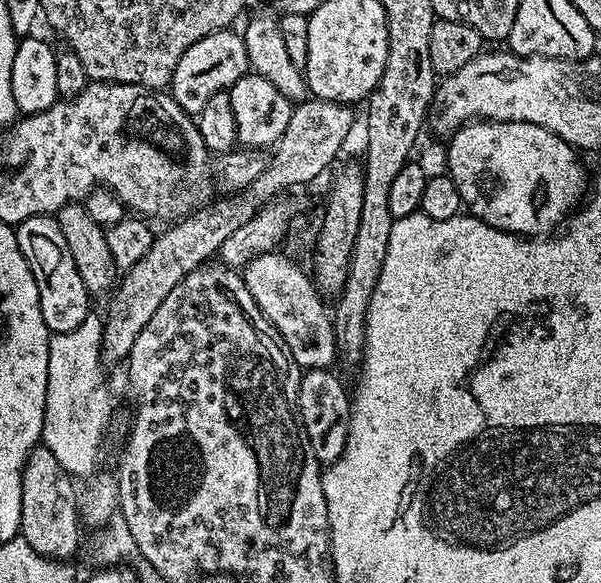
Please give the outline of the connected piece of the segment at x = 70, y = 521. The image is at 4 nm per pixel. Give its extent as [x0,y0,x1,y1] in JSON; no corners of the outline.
[19,446,81,561]

